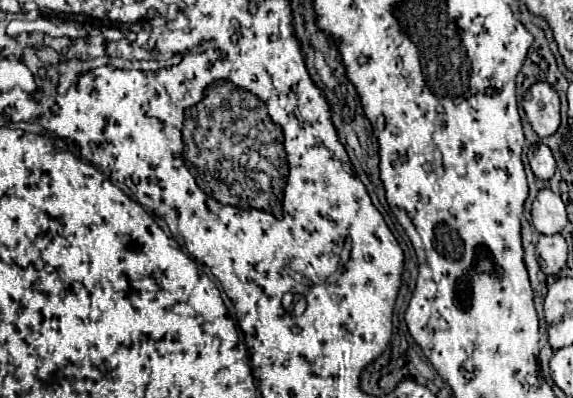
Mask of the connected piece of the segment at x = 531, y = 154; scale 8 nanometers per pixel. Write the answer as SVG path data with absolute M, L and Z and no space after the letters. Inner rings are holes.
M539 142L539 144L531 146L529 152L527 152L527 158L529 158L533 174L539 180L549 180L555 174L555 158L553 158L553 154L551 154L547 144Z

